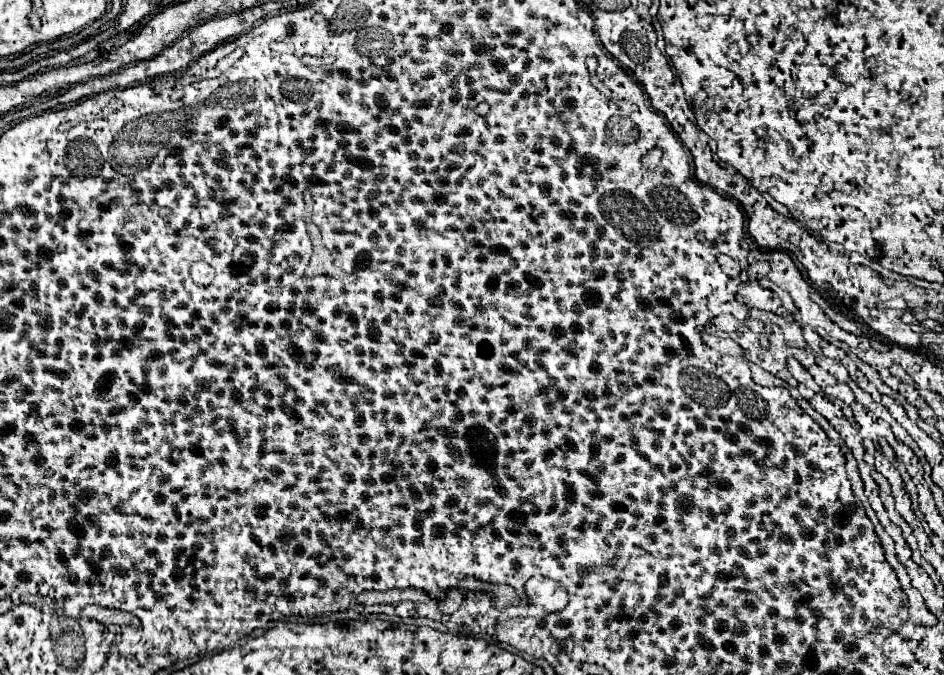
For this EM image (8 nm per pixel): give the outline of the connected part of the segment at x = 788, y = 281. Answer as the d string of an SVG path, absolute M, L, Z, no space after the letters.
M769 251L770 272L768 277L786 290L795 303L795 312L819 312L822 309L810 299L812 288L803 278L788 253Z

